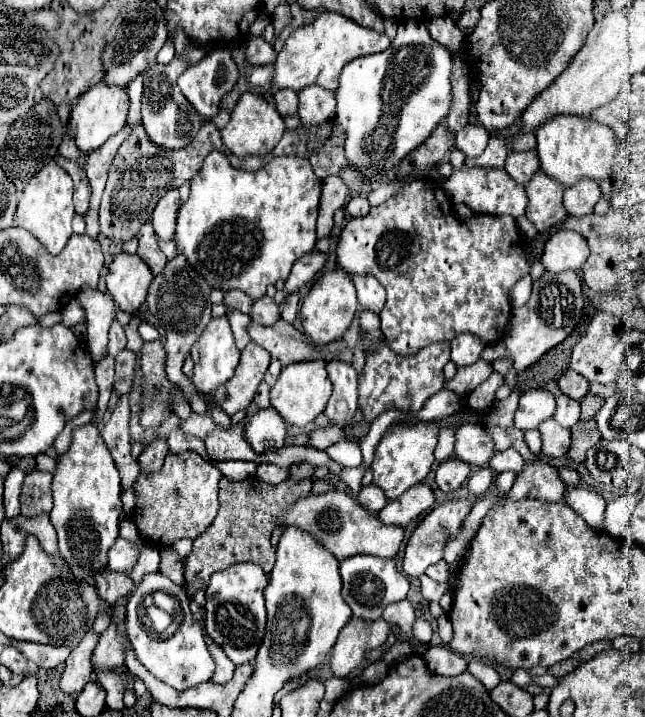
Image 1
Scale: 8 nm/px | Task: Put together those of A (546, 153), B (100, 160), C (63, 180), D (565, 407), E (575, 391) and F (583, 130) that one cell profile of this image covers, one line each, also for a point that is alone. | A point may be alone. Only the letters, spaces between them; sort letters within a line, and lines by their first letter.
A F
B
C
D
E

